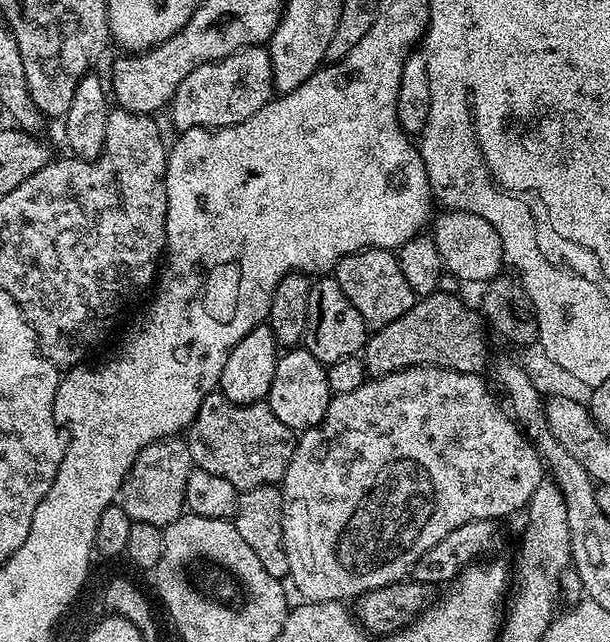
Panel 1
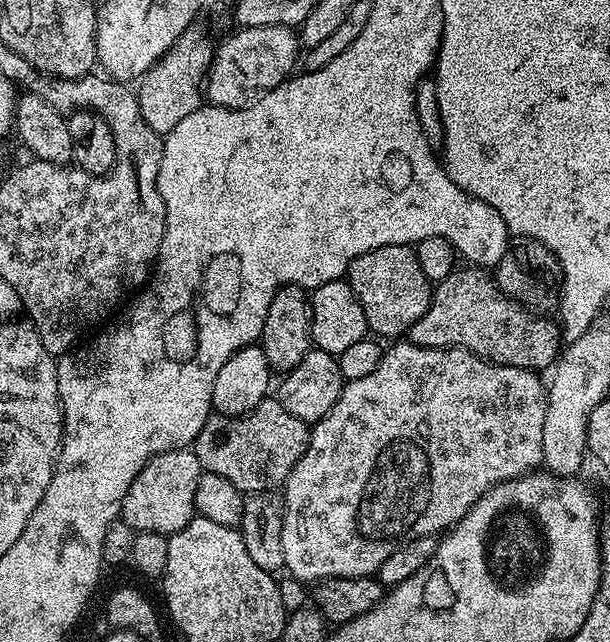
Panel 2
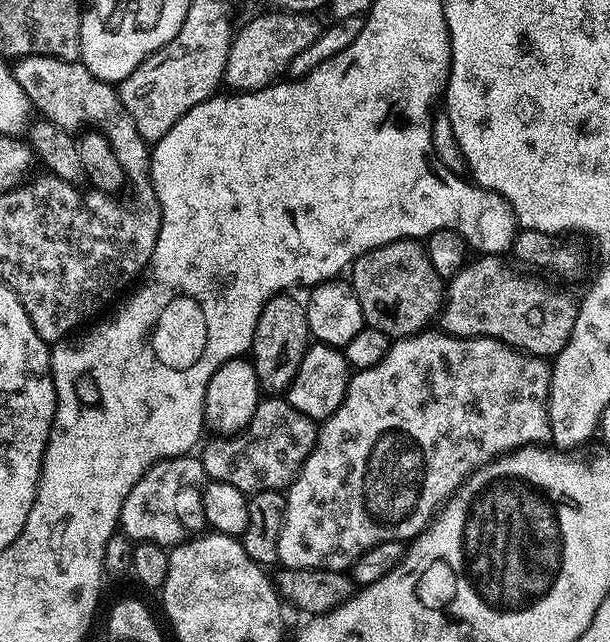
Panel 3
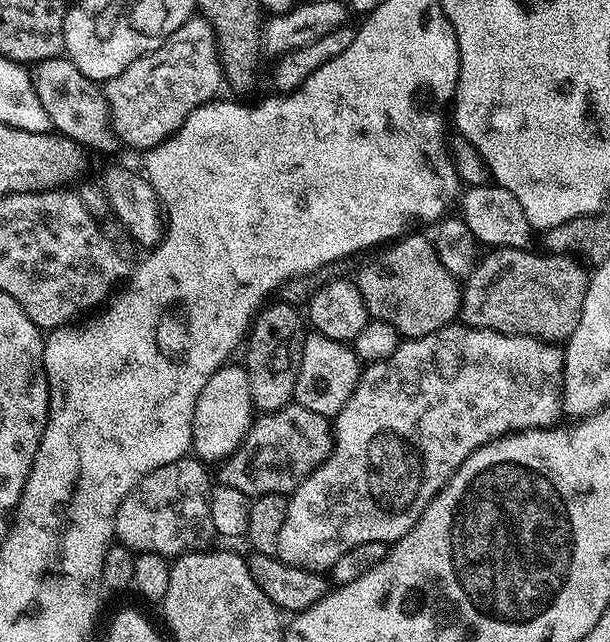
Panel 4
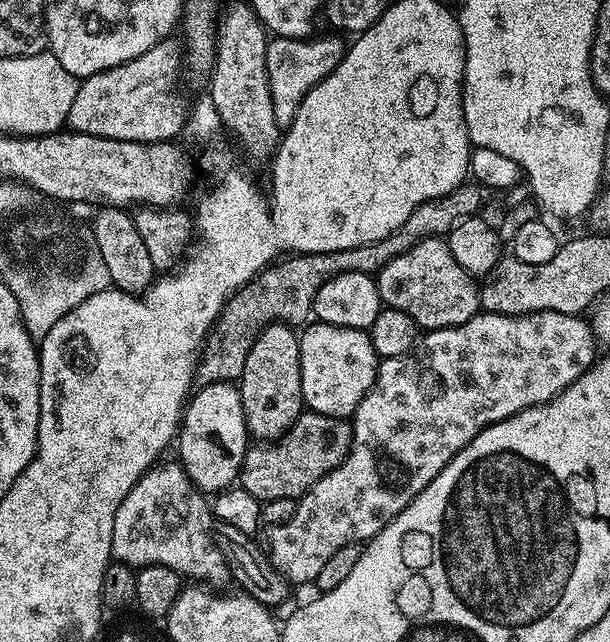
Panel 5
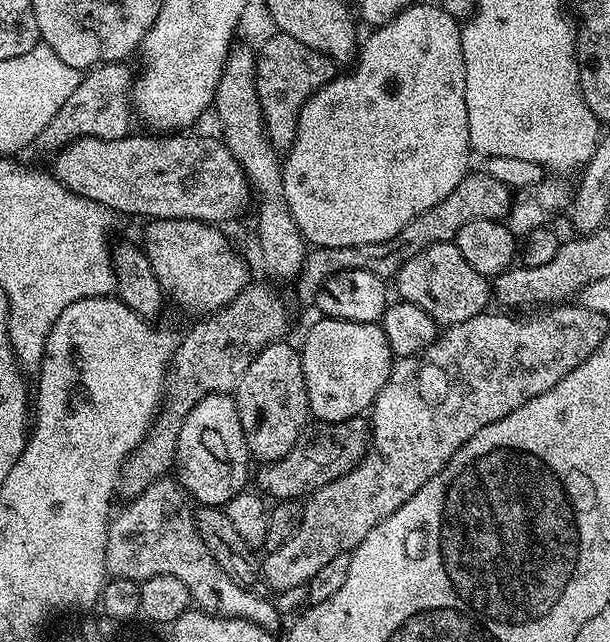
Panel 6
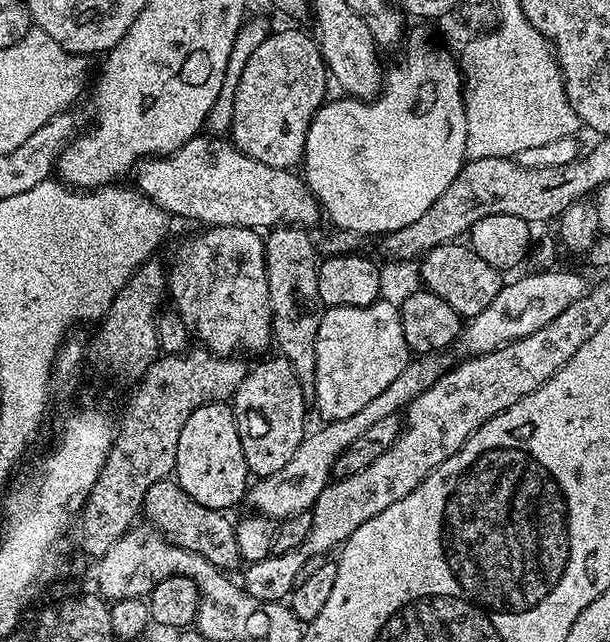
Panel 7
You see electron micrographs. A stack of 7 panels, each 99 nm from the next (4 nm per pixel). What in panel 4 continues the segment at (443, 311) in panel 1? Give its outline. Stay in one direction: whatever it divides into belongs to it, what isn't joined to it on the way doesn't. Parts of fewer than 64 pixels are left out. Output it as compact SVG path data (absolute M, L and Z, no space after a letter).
M496 246L491 249L489 256L481 255L474 271L463 281L460 294L460 314L459 319L467 324L469 328L489 328L495 332L504 332L508 336L533 336L539 340L549 342L566 342L574 334L574 326L578 326L578 318L582 318L582 302L586 298L588 289L589 269L584 269L579 259L575 255L555 255L543 254L539 256L535 250L514 249L511 246Z

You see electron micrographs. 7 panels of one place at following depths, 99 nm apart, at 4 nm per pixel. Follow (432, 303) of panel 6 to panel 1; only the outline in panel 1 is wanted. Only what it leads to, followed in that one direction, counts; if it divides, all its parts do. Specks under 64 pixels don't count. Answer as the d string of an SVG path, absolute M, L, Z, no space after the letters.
M364 246L349 256L341 255L334 269L334 278L338 286L342 286L342 294L354 302L358 314L362 314L364 323L372 330L390 326L394 318L402 318L402 314L414 307L418 299L416 292L410 288L410 282L406 282L402 274L399 255L387 248Z

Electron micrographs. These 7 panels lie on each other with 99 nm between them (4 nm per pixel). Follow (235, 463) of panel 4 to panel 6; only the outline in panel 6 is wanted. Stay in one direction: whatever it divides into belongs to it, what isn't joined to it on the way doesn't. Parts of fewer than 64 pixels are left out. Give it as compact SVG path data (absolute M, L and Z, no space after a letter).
M355 416L333 424L309 423L288 454L280 460L265 463L261 467L264 469L257 476L255 473L254 480L260 483L259 491L273 501L307 497L354 470L354 466L358 466L366 454L369 439L370 424L364 416Z

